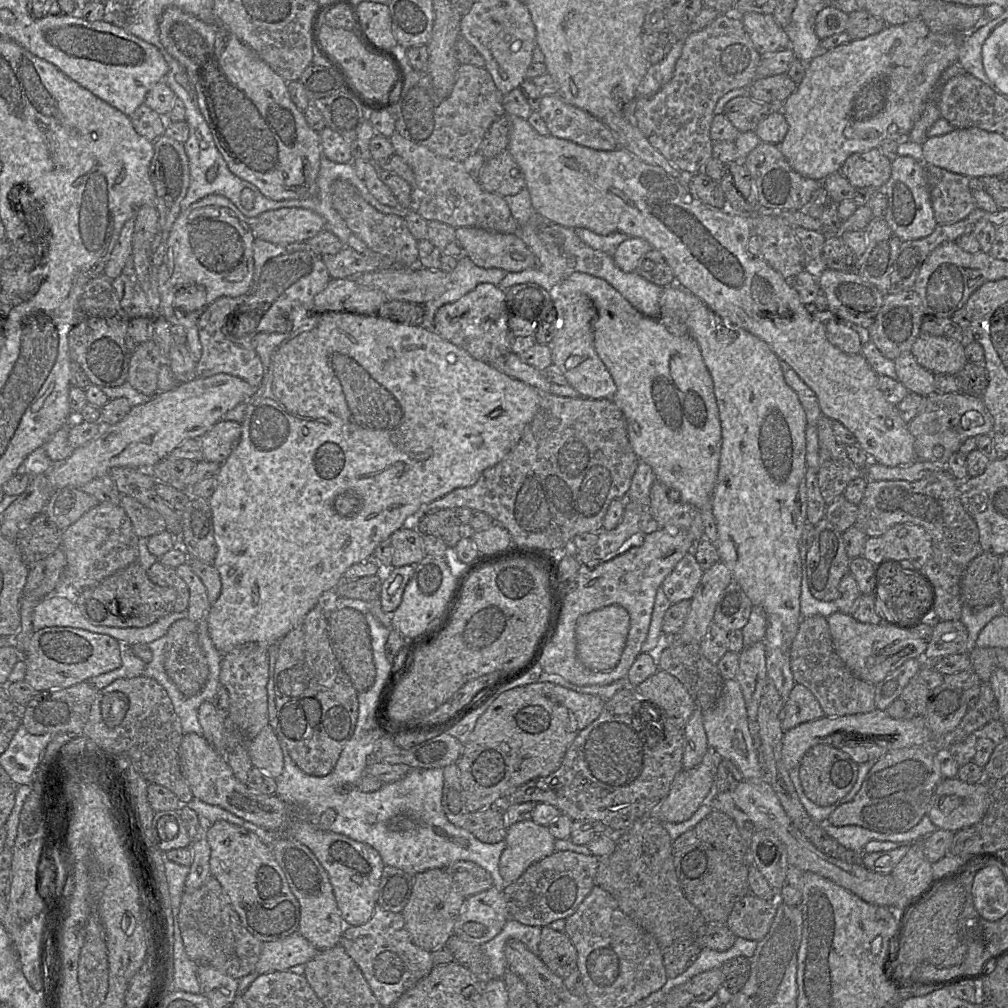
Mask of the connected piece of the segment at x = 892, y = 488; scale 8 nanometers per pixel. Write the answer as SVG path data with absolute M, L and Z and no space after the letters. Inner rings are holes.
M944 469L921 480L868 481L864 496L858 504L855 526L868 537L882 537L896 524L910 523L924 528L931 537L931 554L921 571L935 593L935 610L940 621L958 621L962 613L961 578L970 562L983 552L975 520L964 509L959 497L959 481Z

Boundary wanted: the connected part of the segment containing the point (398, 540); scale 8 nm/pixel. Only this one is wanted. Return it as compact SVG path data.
M401 528L391 535L393 557L391 565L416 565L426 556L421 533L416 529Z

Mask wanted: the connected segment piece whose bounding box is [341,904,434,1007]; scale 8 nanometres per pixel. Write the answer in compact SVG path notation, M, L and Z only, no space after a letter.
M376 904L370 920L360 926L345 926L341 945L360 968L372 992L382 1006L391 1007L408 989L426 977L434 967L431 952L417 946L405 928L402 913L387 911Z

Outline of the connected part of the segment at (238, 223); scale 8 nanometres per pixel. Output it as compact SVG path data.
M211 194L181 210L170 230L164 261L158 270L160 294L159 315L171 325L180 325L186 331L186 346L195 363L202 355L198 320L204 309L185 313L174 307L180 289L201 285L206 290L206 306L220 297L236 298L248 292L253 281L255 236L251 220L244 216L226 197Z

